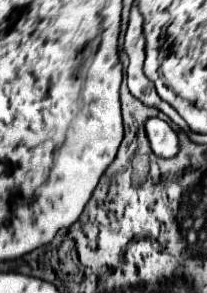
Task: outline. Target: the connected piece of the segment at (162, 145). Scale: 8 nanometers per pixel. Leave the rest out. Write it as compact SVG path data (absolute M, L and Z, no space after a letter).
M150 118L146 122L146 134L150 138L150 146L156 156L174 158L178 154L178 150L180 150L178 134L170 128L168 122L158 120L158 118Z

